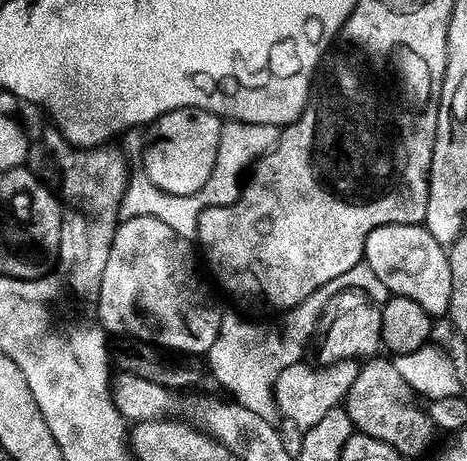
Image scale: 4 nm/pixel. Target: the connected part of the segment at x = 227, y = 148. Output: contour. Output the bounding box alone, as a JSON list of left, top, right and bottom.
[121,120,280,240]

